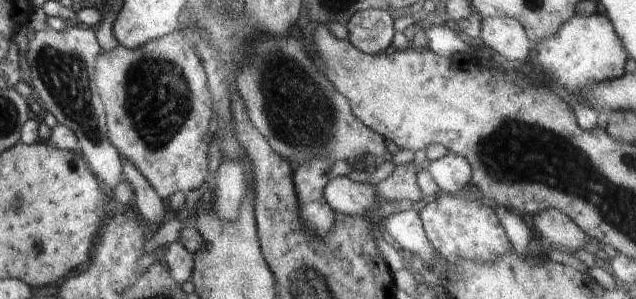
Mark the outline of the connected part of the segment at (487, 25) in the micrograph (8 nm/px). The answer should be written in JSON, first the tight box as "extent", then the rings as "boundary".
{"extent":[479,17,533,65],"boundary":[[[485,17],[479,43],[493,48],[511,65],[525,64],[533,46],[523,25],[513,17]]]}

